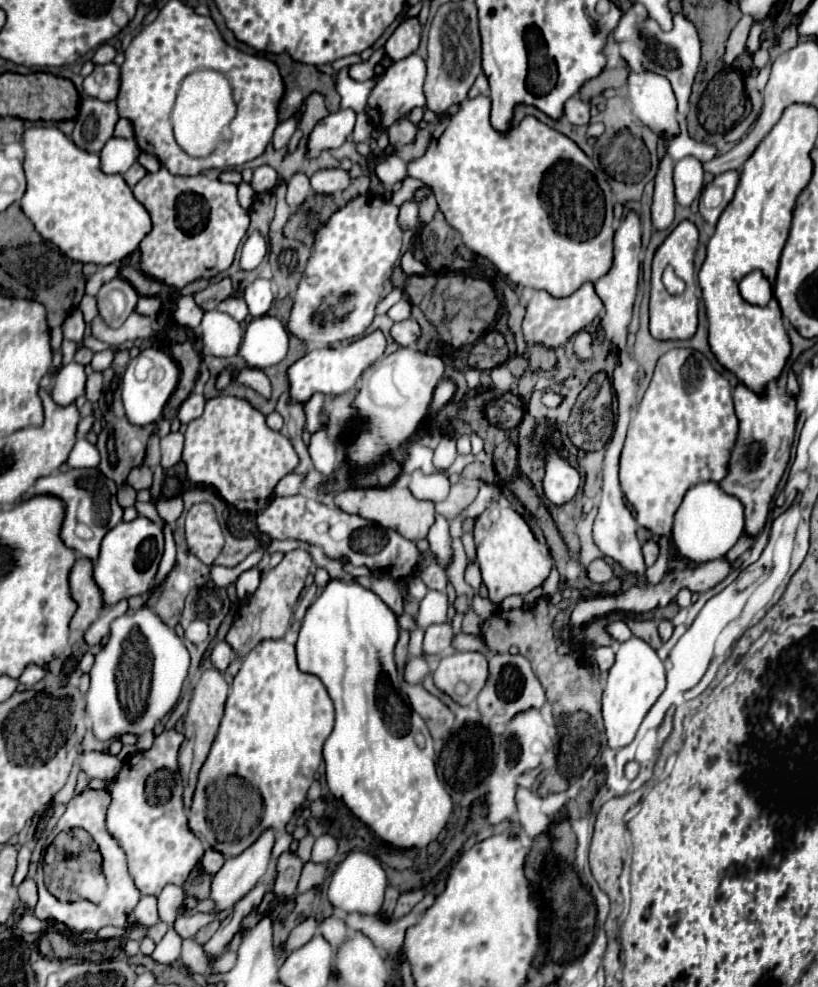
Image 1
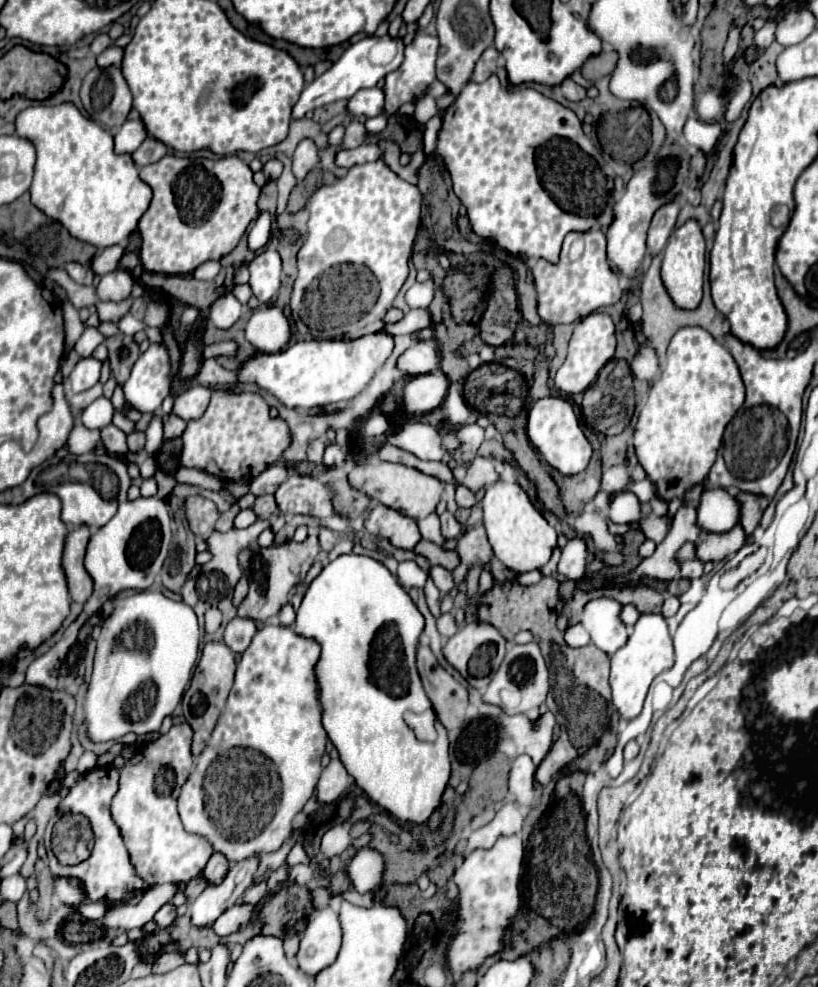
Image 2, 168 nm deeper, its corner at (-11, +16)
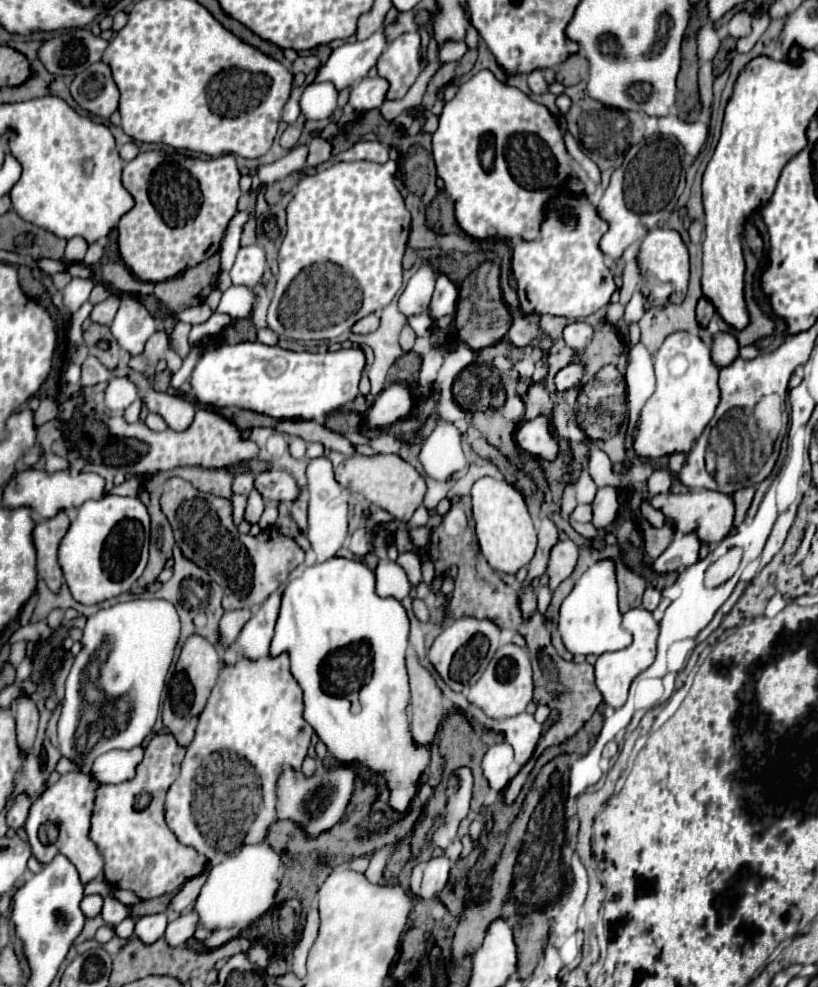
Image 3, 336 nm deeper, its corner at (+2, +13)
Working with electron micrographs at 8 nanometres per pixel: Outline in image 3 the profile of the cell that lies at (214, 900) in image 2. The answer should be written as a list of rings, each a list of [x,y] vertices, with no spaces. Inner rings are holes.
[[[185,913],[179,915],[175,921],[171,921],[167,925],[165,931],[165,943],[169,943],[169,947],[181,947],[187,943],[187,939],[193,937],[197,927],[197,913]]]

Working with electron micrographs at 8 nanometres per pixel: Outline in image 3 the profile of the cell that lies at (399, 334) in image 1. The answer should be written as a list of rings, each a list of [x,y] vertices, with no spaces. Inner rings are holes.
[[[367,315],[367,317],[359,319],[359,321],[351,327],[351,331],[353,331],[353,333],[359,333],[359,335],[365,335],[365,333],[375,331],[377,327],[379,327],[379,317],[377,317],[377,315]]]

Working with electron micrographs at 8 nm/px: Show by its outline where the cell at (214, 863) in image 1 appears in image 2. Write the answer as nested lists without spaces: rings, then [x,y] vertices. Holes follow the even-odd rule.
[[[214,852],[212,858],[208,860],[202,876],[204,876],[210,884],[220,884],[220,882],[224,880],[224,876],[228,874],[228,870],[230,870],[230,866],[228,866],[226,856],[222,856],[220,852]]]

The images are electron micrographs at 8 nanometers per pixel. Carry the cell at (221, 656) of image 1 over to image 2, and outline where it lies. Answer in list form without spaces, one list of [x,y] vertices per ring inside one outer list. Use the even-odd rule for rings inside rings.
[[[236,616],[236,618],[226,626],[224,642],[226,642],[228,648],[232,648],[232,652],[242,654],[242,652],[248,648],[248,644],[250,644],[252,636],[256,634],[256,630],[258,630],[258,624],[256,624],[254,620]]]

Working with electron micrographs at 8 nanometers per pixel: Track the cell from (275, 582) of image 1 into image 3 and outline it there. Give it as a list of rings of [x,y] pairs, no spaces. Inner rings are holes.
[[[177,477],[167,479],[161,497],[161,509],[173,525],[175,543],[181,553],[189,561],[197,563],[197,567],[207,569],[211,575],[217,575],[219,583],[223,579],[225,611],[245,607],[251,609],[263,603],[289,579],[289,573],[303,561],[303,549],[275,527],[273,531],[261,531],[259,535],[239,533],[233,523],[231,501],[197,491],[189,481]]]

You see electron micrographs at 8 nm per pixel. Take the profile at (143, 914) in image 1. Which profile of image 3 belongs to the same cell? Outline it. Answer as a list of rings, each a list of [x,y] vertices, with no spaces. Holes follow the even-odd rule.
[[[165,913],[145,915],[145,917],[137,919],[137,923],[135,923],[135,937],[141,939],[145,945],[151,945],[163,937],[165,927],[167,927],[167,915]]]

